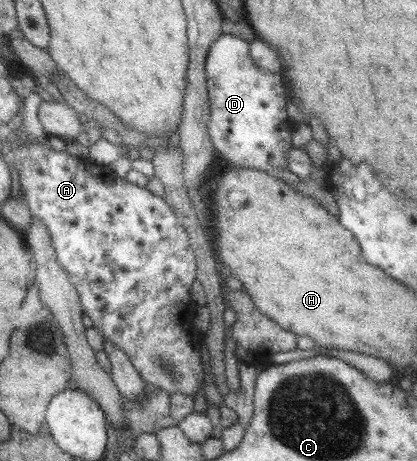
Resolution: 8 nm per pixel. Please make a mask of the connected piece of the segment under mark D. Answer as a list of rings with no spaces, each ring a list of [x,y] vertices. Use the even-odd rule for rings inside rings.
[[[221,33],[209,46],[204,69],[209,100],[206,131],[216,157],[231,166],[273,174],[277,168],[287,169],[285,155],[292,147],[290,134],[295,123],[285,112],[289,97],[283,77],[259,71],[249,57],[249,44],[237,35]]]

